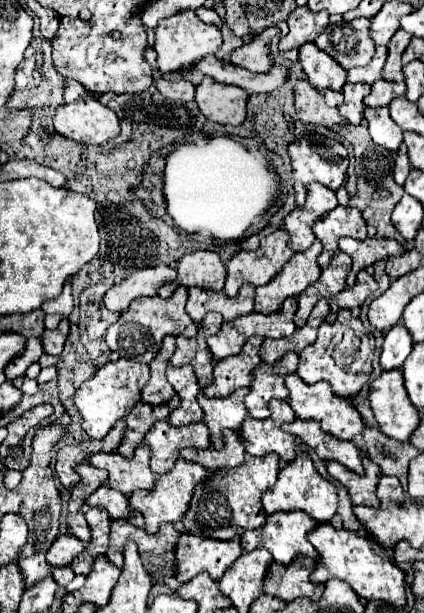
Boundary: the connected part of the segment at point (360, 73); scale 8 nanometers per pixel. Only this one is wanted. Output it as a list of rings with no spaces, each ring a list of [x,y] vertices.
[[[377,47],[371,63],[365,67],[351,69],[347,73],[347,81],[349,83],[369,83],[369,85],[375,83],[377,79],[381,79],[381,69],[385,65],[385,59],[387,59],[387,47]]]

